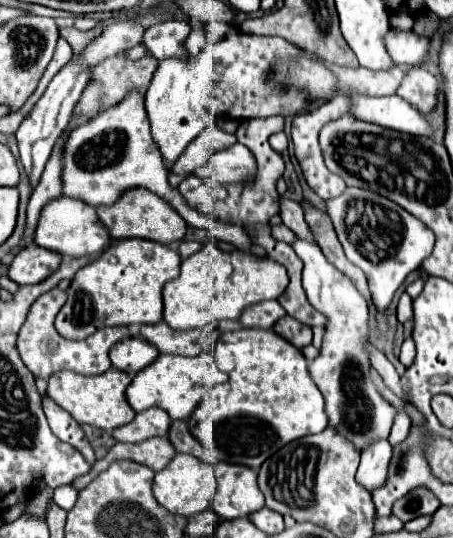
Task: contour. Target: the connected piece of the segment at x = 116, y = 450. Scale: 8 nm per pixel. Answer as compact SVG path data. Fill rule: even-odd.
M152 437L152 439L142 441L138 445L116 443L108 451L108 455L104 459L100 459L100 461L94 463L94 469L92 469L90 477L96 477L104 469L108 469L110 463L122 461L122 459L128 459L128 461L134 461L134 463L140 463L140 465L146 465L152 471L160 471L160 469L164 469L170 463L170 459L174 457L174 453L176 451L172 449L172 443L166 437Z

